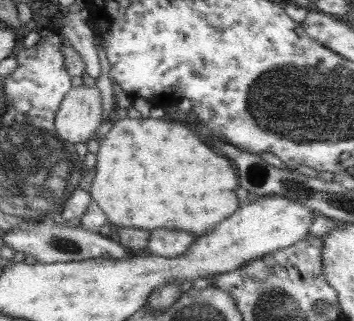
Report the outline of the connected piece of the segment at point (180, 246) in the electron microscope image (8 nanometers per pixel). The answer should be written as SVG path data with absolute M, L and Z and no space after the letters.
M153 230L147 247L155 255L177 258L195 242L195 234L183 230Z

